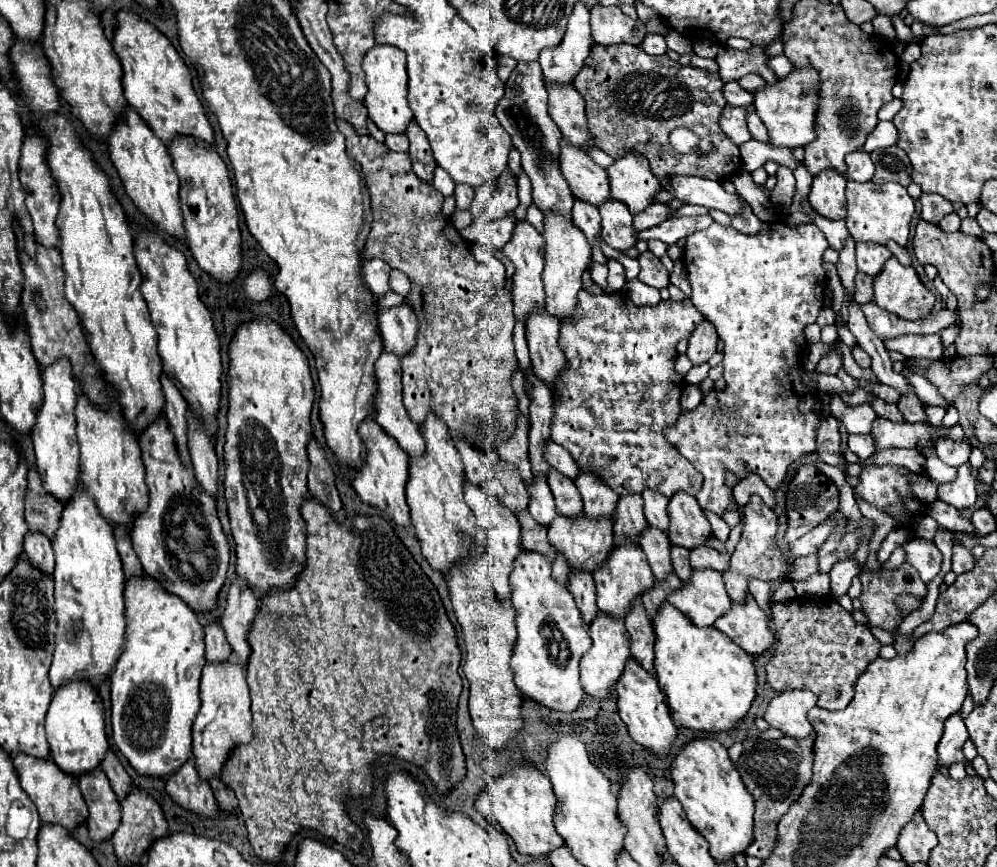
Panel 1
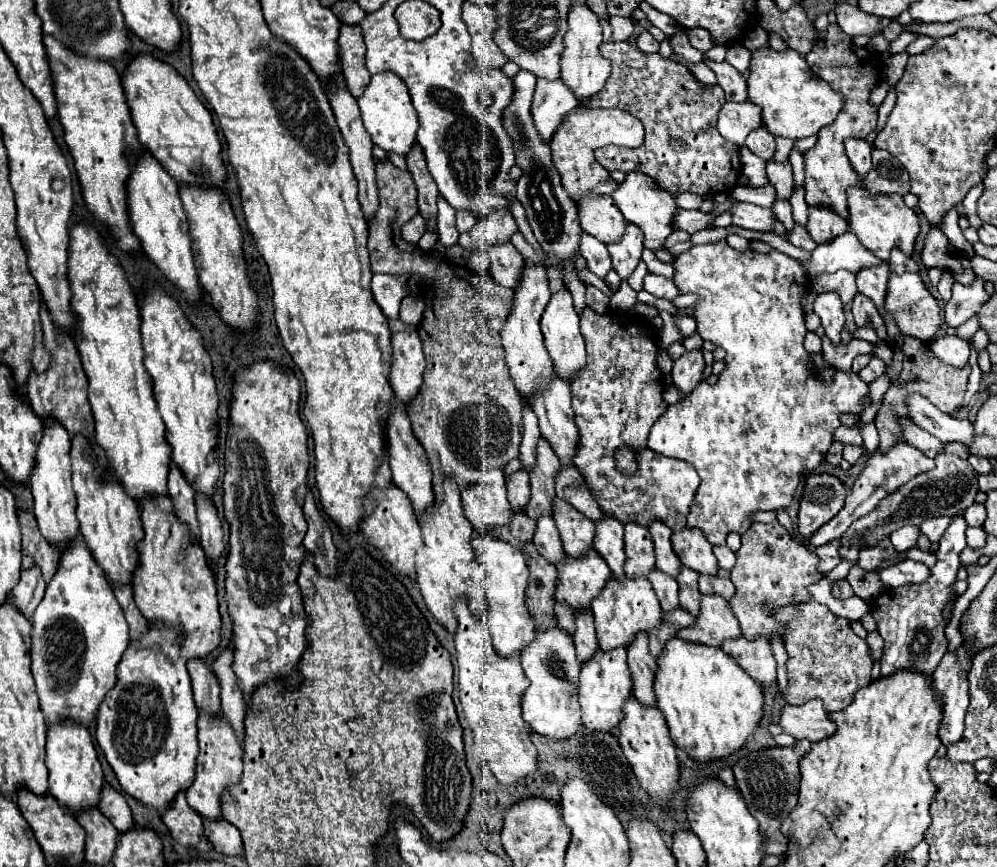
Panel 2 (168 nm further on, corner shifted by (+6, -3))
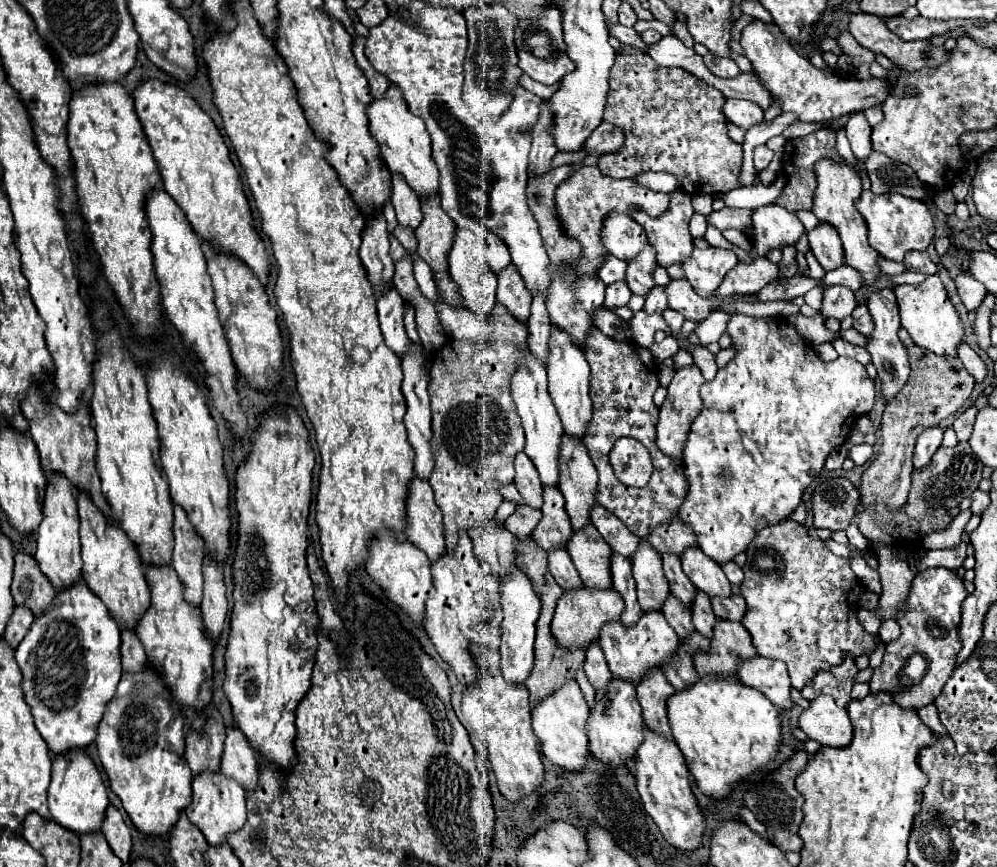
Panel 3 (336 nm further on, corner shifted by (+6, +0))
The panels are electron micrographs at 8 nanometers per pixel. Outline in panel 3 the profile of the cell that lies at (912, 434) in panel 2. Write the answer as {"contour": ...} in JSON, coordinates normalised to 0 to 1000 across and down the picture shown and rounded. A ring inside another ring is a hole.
{"contour":[[[972,469],[968,476],[964,476],[958,484],[956,494],[962,510],[971,509],[972,502],[976,497],[978,479],[980,479],[980,469]]]}

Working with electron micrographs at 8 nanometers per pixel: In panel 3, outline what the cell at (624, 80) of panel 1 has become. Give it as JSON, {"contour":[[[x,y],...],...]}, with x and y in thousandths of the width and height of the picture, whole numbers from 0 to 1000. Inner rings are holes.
{"contour":[[[623,52],[617,75],[613,77],[611,100],[613,103],[609,110],[609,121],[611,121],[613,140],[627,142],[625,149],[629,158],[621,176],[605,176],[605,181],[601,181],[601,195],[607,202],[623,206],[623,204],[635,204],[637,200],[645,200],[651,195],[673,200],[679,204],[681,218],[691,225],[729,223],[741,216],[739,202],[745,188],[745,172],[729,156],[729,140],[723,128],[727,112],[723,105],[701,93],[687,80],[681,77],[671,80],[659,75],[649,61],[633,52]]]}

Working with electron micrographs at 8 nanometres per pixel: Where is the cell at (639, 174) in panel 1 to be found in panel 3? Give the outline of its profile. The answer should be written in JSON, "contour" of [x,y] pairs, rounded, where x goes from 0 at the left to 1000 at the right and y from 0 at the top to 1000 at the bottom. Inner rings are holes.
{"contour":[[[683,218],[671,223],[671,227],[673,236],[665,250],[649,250],[643,241],[633,241],[633,250],[647,264],[651,280],[657,285],[663,308],[683,303],[695,287],[695,276],[689,264],[695,248],[693,227]]]}

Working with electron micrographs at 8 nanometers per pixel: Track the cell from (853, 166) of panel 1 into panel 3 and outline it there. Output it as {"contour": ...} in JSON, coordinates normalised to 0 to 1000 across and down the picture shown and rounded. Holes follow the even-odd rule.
{"contour":[[[856,130],[854,137],[848,144],[848,153],[850,153],[856,179],[862,186],[868,186],[876,174],[874,172],[874,146],[872,146],[868,133],[866,130]]]}

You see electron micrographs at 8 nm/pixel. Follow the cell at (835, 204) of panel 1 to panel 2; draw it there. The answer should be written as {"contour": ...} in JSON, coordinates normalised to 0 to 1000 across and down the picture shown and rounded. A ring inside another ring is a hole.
{"contour":[[[817,238],[817,240],[811,240],[809,268],[819,281],[829,281],[836,275],[850,268],[850,256],[844,249],[840,249],[834,240]]]}

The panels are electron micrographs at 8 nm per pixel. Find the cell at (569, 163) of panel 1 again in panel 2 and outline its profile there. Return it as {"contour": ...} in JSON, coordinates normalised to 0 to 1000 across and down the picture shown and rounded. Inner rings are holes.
{"contour":[[[585,226],[579,240],[587,270],[597,272],[605,281],[615,281],[625,275],[629,254],[613,226]]]}

